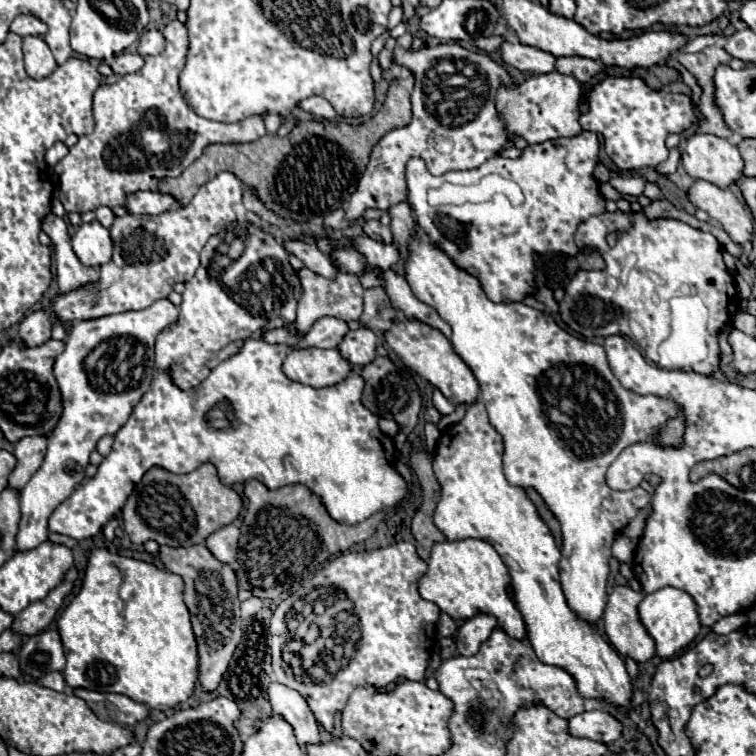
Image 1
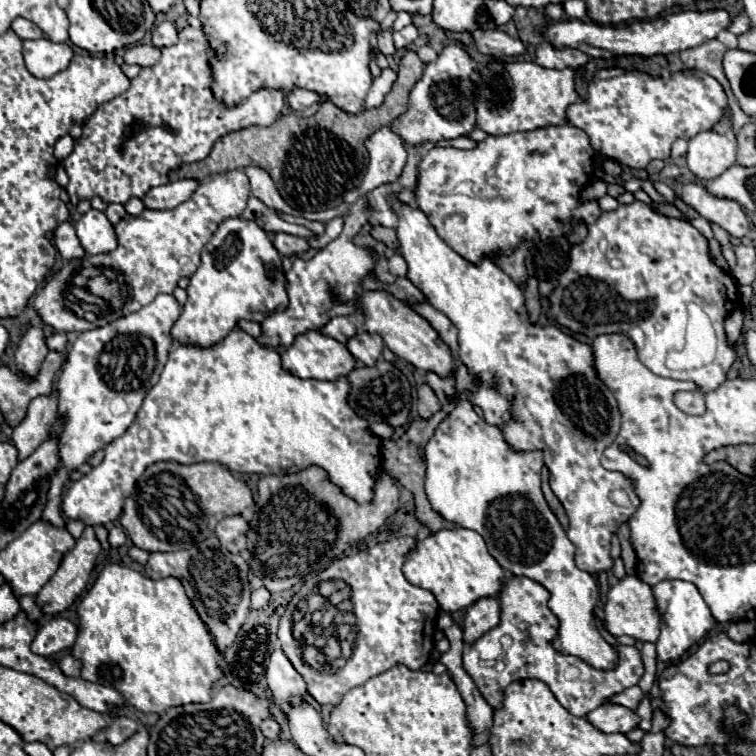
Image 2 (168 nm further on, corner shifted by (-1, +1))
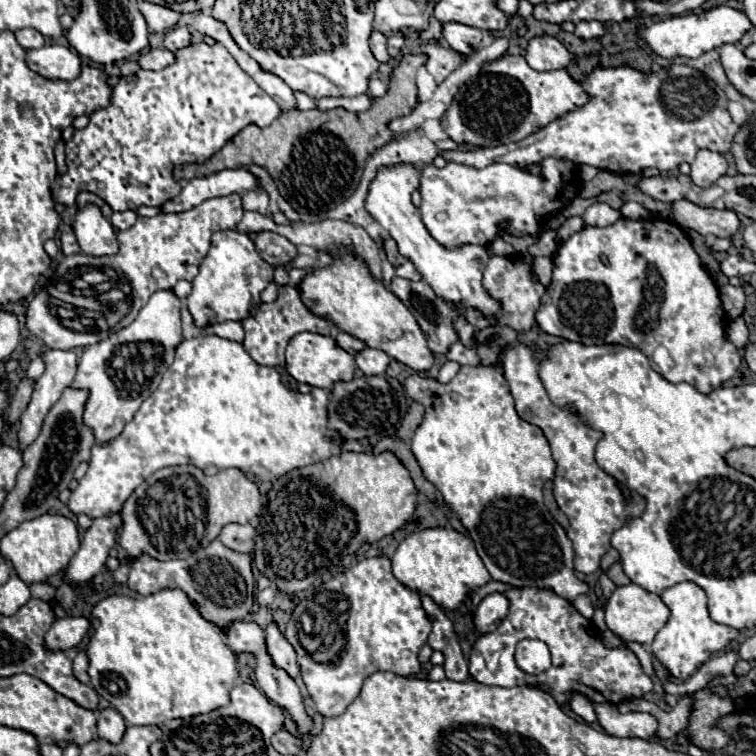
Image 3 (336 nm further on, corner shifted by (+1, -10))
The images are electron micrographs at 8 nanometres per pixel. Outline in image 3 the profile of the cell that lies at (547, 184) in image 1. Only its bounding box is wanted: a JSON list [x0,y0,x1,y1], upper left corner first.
[421,159,579,247]

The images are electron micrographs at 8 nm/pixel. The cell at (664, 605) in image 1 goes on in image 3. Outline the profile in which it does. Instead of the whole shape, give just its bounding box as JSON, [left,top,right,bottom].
[651,581,741,681]

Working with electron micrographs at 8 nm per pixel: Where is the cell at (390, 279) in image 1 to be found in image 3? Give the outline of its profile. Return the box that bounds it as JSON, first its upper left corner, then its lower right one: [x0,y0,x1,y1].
[447,343,481,367]

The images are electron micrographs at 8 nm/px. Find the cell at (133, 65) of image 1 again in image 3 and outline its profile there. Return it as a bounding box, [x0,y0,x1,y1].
[139,49,175,71]

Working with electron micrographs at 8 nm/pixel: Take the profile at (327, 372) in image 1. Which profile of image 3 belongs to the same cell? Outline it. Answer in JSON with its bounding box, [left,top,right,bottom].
[287,333,355,389]

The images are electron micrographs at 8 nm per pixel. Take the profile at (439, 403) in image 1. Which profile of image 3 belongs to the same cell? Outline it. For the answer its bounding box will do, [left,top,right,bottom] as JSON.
[437,361,459,383]

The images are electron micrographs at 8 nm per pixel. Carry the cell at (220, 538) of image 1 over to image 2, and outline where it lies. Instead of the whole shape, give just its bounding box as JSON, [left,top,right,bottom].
[215,516,249,554]

